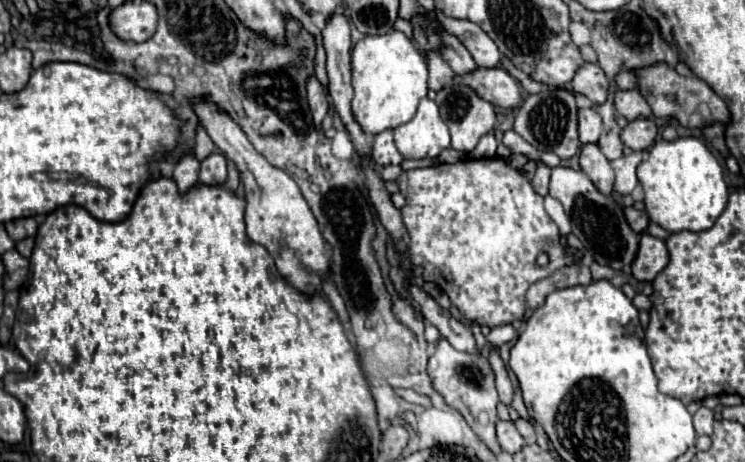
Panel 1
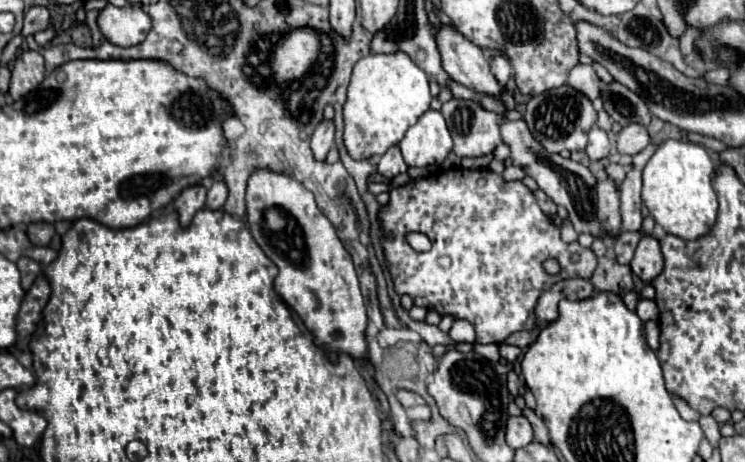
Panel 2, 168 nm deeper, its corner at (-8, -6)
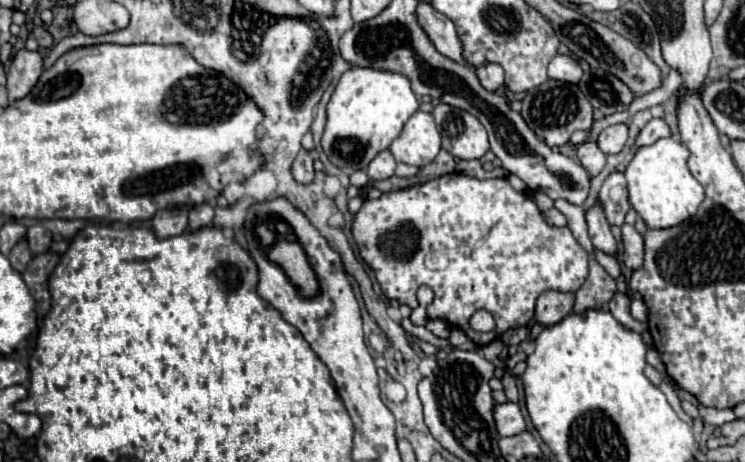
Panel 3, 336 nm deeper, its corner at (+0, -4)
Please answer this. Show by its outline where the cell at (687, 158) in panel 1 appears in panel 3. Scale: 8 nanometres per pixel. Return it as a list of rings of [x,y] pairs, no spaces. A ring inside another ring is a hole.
[[[666,137],[666,139],[658,139],[654,145],[640,147],[636,151],[636,155],[632,157],[632,161],[628,163],[624,175],[628,181],[628,189],[630,189],[630,203],[650,229],[668,229],[668,227],[680,225],[682,221],[686,221],[686,219],[694,217],[694,213],[698,213],[698,207],[704,201],[704,187],[688,171],[688,165],[686,165],[688,157],[690,157],[690,151],[682,145],[680,139]]]

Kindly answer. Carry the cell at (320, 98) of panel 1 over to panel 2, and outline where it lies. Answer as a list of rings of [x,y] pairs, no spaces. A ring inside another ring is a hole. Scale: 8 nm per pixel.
[[[322,121],[312,135],[310,141],[310,149],[314,153],[316,161],[326,161],[326,155],[330,151],[330,147],[334,145],[334,123],[332,121]]]

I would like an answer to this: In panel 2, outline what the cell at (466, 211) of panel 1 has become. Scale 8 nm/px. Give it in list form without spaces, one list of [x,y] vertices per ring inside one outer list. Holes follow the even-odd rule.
[[[454,169],[410,181],[390,191],[390,201],[380,209],[378,217],[382,223],[382,249],[396,293],[410,295],[418,307],[470,321],[476,329],[476,343],[502,343],[516,331],[532,331],[536,325],[534,307],[538,297],[556,281],[570,277],[590,279],[598,265],[592,249],[582,247],[578,241],[562,241],[560,227],[540,211],[532,191],[528,191],[522,181],[506,183],[490,169]],[[410,231],[424,233],[432,249],[426,253],[414,251],[404,239]],[[572,255],[578,255],[578,261],[572,261]],[[546,259],[556,259],[560,263],[556,275],[544,271],[542,263]]]

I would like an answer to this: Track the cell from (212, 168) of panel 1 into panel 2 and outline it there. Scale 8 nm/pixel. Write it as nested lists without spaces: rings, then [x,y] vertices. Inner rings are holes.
[[[214,181],[212,187],[210,187],[210,191],[208,191],[208,197],[206,197],[206,209],[212,209],[212,211],[222,209],[226,197],[228,197],[226,183],[222,183],[222,181]]]

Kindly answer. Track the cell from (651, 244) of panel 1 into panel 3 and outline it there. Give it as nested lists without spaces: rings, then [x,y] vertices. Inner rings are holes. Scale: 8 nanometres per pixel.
[[[622,225],[622,239],[624,239],[624,255],[622,261],[628,269],[640,269],[644,261],[644,239],[632,225]]]

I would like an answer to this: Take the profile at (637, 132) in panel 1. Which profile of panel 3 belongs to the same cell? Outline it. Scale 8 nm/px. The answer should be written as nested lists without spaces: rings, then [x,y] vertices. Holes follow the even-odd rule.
[[[618,123],[618,125],[610,125],[606,127],[600,135],[598,135],[598,147],[606,153],[606,155],[614,155],[620,153],[624,149],[628,141],[628,125]]]

